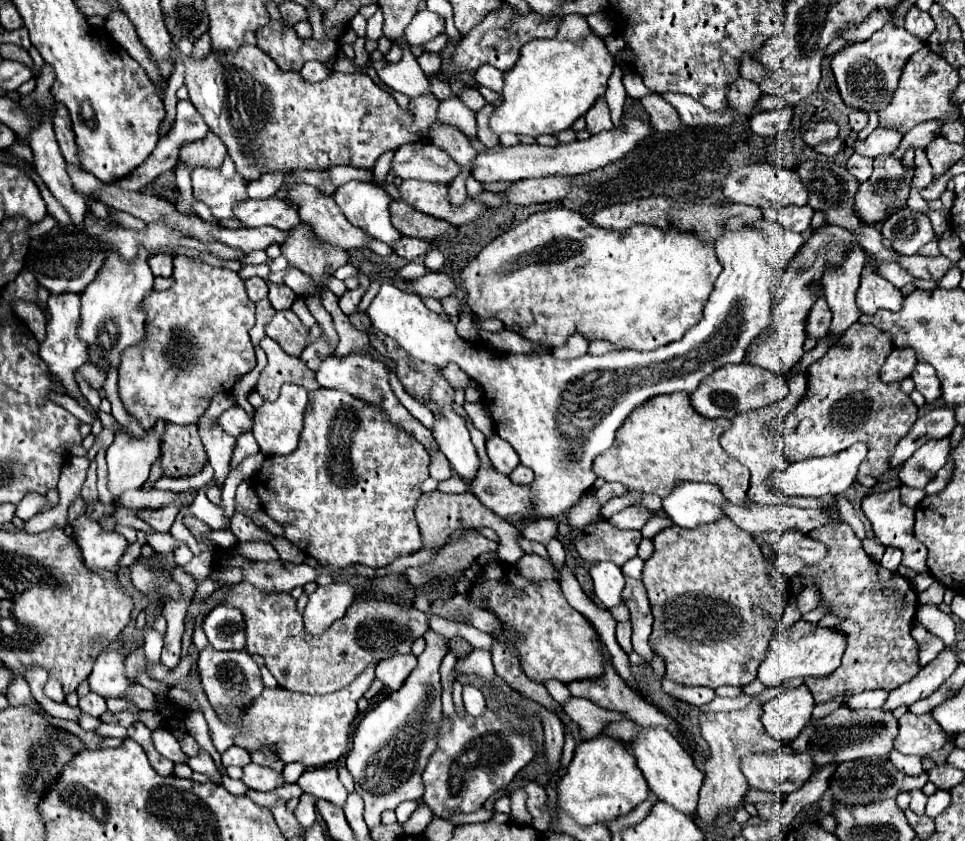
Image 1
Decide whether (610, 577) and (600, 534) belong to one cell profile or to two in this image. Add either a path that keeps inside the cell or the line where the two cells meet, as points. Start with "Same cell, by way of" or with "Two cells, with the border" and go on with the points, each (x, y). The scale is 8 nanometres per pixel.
Two cells, with the border (588, 566), (597, 564), (598, 562), (610, 561), (621, 567)

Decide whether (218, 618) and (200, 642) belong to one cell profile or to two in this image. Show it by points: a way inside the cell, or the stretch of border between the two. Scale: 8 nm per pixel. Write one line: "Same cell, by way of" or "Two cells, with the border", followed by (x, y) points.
Two cells, with the border (206, 615), (204, 620), (202, 620), (202, 630), (204, 630), (204, 634), (206, 634), (206, 638), (208, 638), (208, 642), (210, 643), (209, 645)

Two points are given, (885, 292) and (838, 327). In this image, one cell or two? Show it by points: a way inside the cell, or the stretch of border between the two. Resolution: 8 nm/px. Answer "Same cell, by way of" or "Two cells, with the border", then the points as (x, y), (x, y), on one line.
Two cells, with the border (863, 314), (860, 308), (857, 307), (855, 297), (857, 289), (860, 285), (863, 267), (867, 262)

